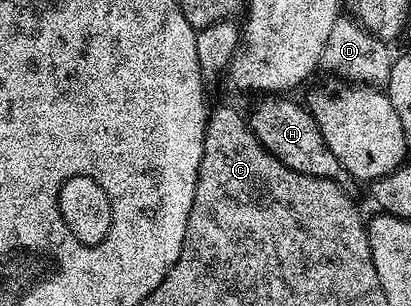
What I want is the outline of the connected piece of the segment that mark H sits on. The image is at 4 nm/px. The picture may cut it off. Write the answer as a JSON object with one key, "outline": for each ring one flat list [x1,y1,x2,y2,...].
{"outline":[[265,94,261,101,247,112,247,123,250,130,259,138,259,142,272,156,279,158,283,166,308,176,327,177,338,183,344,183,348,176,345,168,335,154,327,149,323,134,319,134,319,126,309,113,304,103,296,104,293,98,278,98,273,94]]}

